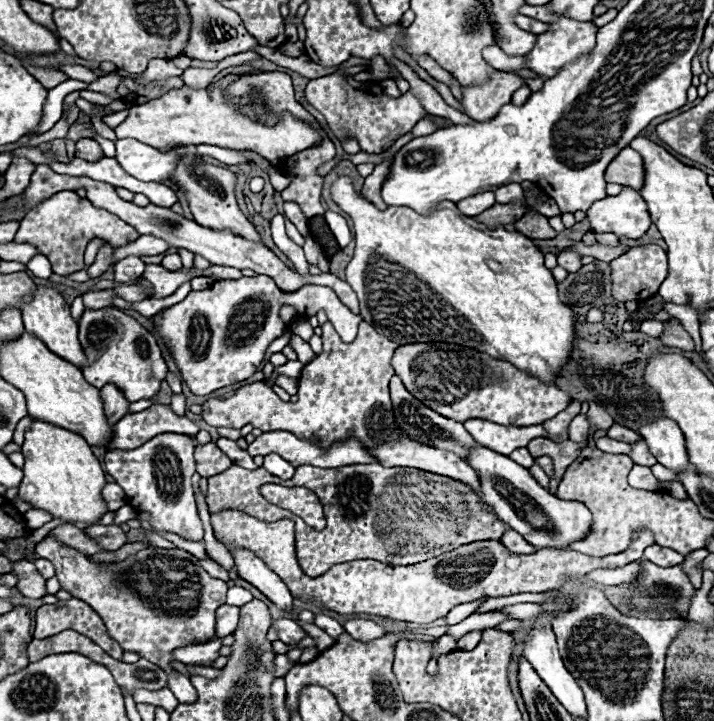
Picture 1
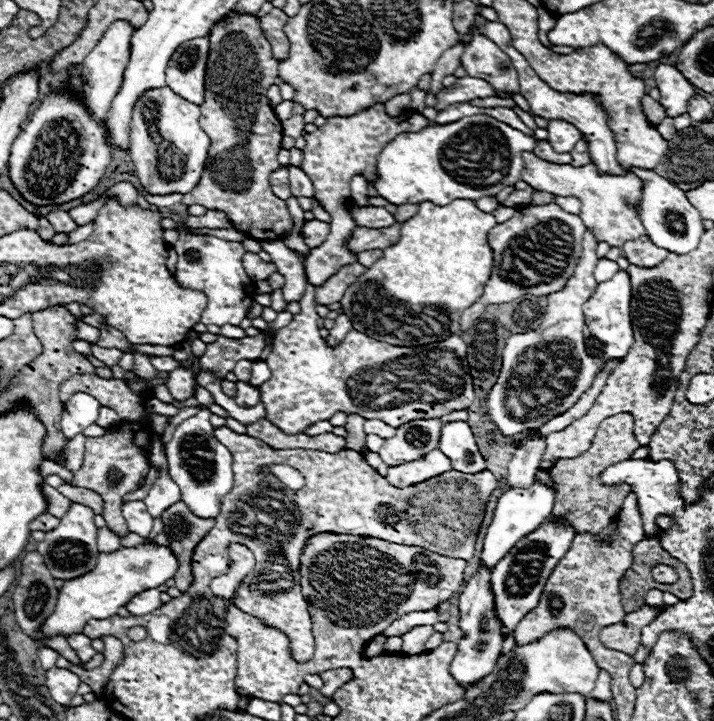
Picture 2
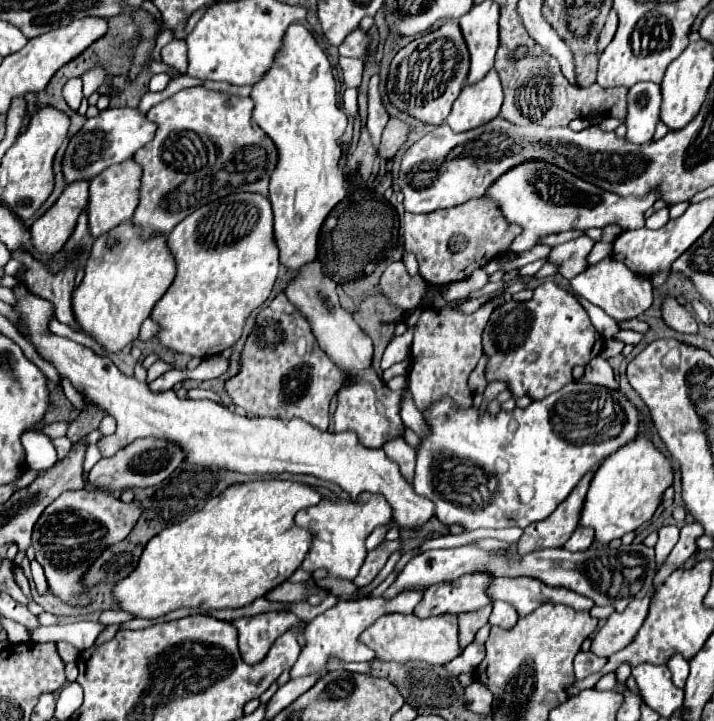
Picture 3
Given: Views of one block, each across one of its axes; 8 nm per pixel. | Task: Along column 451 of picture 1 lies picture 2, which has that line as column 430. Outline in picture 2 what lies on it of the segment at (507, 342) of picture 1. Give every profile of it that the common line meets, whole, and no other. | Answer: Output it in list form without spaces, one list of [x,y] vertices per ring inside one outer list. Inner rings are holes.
[[[456,200],[448,206],[436,206],[432,202],[420,204],[410,226],[400,226],[398,244],[384,248],[384,256],[366,268],[366,272],[348,288],[340,302],[344,314],[358,332],[394,346],[424,346],[458,334],[460,314],[480,300],[484,286],[490,280],[494,254],[488,244],[488,234],[496,224],[496,218],[490,212],[482,212],[474,200]]]

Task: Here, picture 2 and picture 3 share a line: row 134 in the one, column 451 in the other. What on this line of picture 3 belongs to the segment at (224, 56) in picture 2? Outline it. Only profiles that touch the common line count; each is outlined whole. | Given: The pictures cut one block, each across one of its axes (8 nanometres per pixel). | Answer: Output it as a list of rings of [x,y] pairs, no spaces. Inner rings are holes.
[[[486,196],[430,214],[406,212],[404,222],[404,248],[416,254],[420,276],[434,286],[466,280],[476,268],[486,266],[492,258],[506,250],[514,236],[520,234],[520,226],[508,224],[500,206]]]

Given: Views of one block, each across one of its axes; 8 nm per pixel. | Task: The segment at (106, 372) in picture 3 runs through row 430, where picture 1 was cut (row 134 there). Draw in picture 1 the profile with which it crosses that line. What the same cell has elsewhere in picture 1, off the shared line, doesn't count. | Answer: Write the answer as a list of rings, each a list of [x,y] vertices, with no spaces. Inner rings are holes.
[[[186,84],[182,88],[176,88],[174,96],[160,96],[146,104],[134,106],[134,112],[130,112],[130,116],[120,126],[116,126],[114,132],[118,138],[134,138],[158,150],[184,144],[208,144],[230,150],[252,150],[268,158],[272,164],[278,164],[280,160],[322,142],[320,132],[312,124],[296,120],[296,116],[292,116],[290,112],[280,112],[278,122],[274,126],[268,126],[230,104],[224,98],[224,90],[196,90]]]

